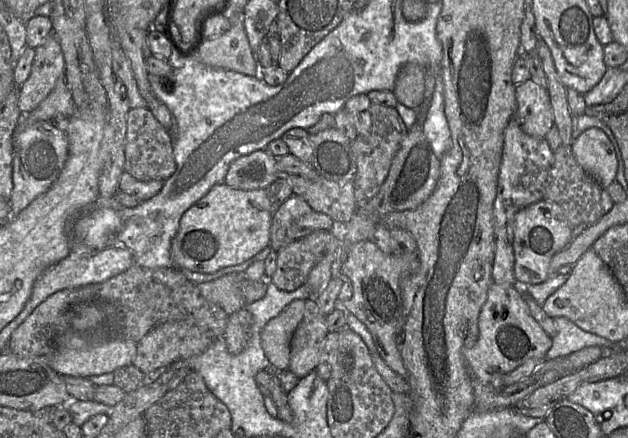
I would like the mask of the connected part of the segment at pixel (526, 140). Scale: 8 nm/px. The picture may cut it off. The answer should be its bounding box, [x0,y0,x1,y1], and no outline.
[492,117,553,286]

